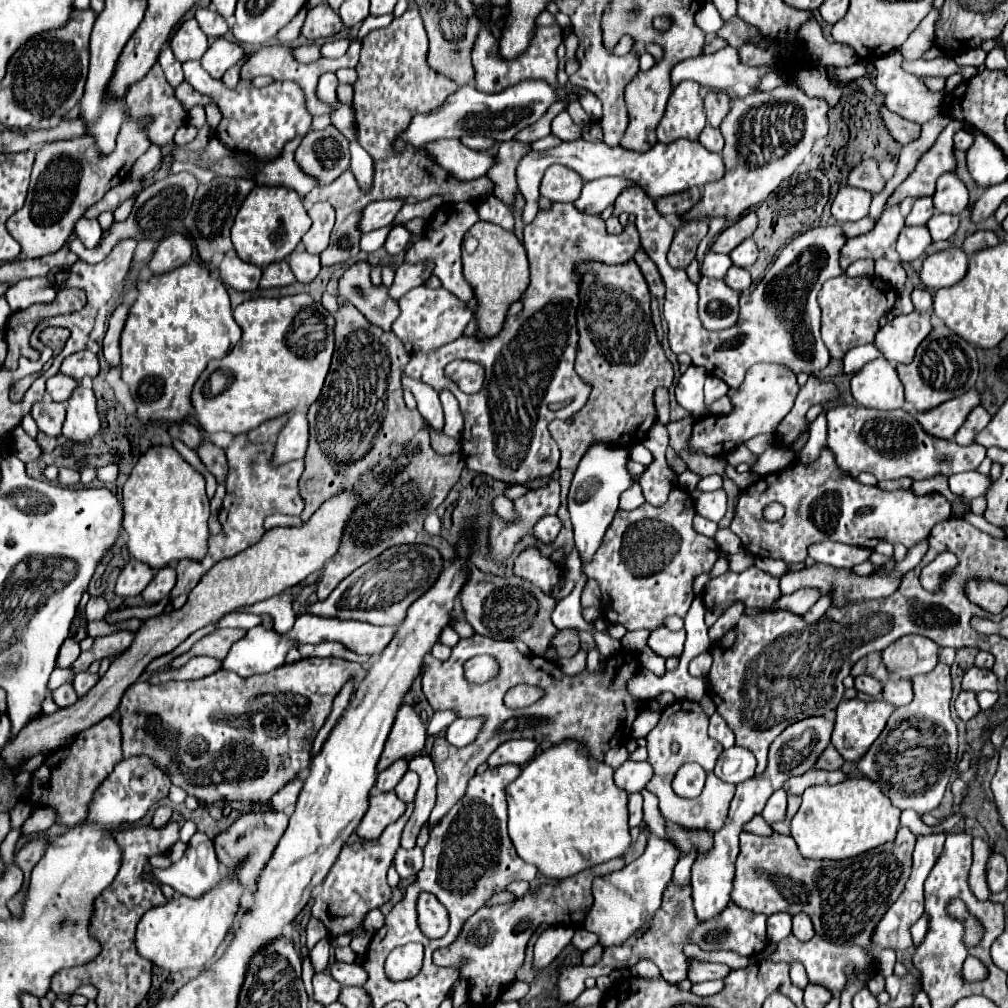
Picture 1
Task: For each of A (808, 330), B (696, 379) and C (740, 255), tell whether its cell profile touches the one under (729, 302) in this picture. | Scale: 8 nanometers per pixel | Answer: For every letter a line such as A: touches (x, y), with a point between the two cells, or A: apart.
A: touches (701, 321)
B: apart
C: apart

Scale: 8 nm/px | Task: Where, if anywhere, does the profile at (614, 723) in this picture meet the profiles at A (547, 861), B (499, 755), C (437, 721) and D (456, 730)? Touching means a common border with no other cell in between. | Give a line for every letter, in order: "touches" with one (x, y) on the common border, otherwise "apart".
A: touches (582, 747)
B: touches (510, 740)
C: touches (448, 711)
D: touches (474, 738)

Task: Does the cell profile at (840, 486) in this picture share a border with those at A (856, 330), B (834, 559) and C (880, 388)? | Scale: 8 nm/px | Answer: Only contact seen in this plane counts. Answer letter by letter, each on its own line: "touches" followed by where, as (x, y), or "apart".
A: apart
B: touches (837, 542)
C: apart

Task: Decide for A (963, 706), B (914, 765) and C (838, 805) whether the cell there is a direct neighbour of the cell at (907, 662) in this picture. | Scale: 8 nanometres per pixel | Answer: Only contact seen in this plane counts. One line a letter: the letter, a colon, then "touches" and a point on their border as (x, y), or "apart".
A: apart
B: touches (926, 672)
C: apart

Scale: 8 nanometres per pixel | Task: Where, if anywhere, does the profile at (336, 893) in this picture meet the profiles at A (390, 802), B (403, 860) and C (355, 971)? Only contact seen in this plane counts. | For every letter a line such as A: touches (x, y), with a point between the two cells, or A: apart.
A: touches (387, 827)
B: touches (395, 853)
C: apart

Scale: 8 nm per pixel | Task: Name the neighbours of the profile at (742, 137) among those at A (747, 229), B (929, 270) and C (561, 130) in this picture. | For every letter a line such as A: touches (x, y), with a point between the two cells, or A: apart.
A: touches (740, 216)
B: apart
C: apart

